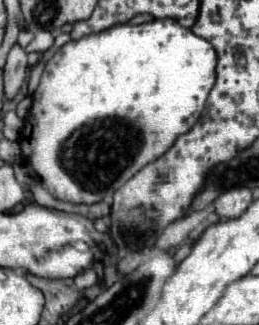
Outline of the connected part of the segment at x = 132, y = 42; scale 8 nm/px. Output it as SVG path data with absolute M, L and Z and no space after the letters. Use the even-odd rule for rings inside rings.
M172 18L152 20L152 22L146 22L140 26L118 24L118 26L112 26L108 30L88 34L88 36L78 38L78 40L70 40L60 50L56 50L56 54L46 62L42 80L34 92L32 108L24 120L24 128L22 128L22 136L20 136L20 144L24 146L22 156L26 158L28 166L34 170L38 180L44 184L44 188L54 198L58 198L62 202L72 202L72 204L96 204L96 202L108 200L126 180L130 180L140 168L144 168L146 164L150 164L158 156L162 156L176 142L178 136L186 134L198 122L198 118L202 116L202 110L206 106L206 98L208 98L208 94L216 82L214 68L216 68L216 52L214 52L212 44L206 42L204 38L196 36L192 30L180 26ZM94 124L102 124L102 140L98 140L98 128L94 128Z

